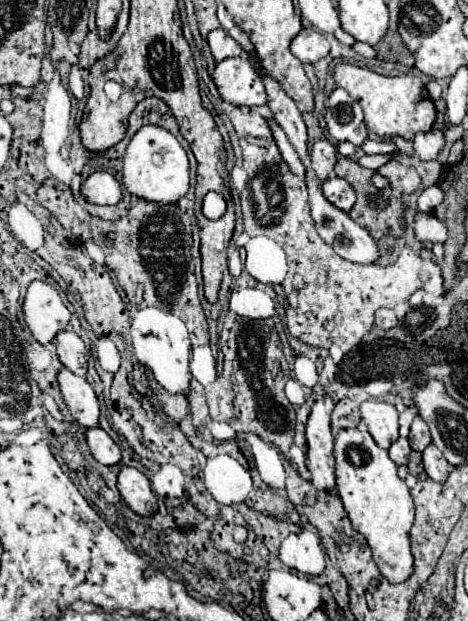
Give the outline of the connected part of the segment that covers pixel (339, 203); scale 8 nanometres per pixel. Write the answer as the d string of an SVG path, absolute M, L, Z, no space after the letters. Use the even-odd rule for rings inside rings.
M332 177L332 179L328 179L326 183L322 183L322 193L326 195L326 199L328 199L334 207L338 207L338 209L342 209L342 211L346 211L346 213L350 213L350 209L352 209L354 203L356 203L354 189L350 187L348 181L344 181L344 179L340 179L340 177Z

